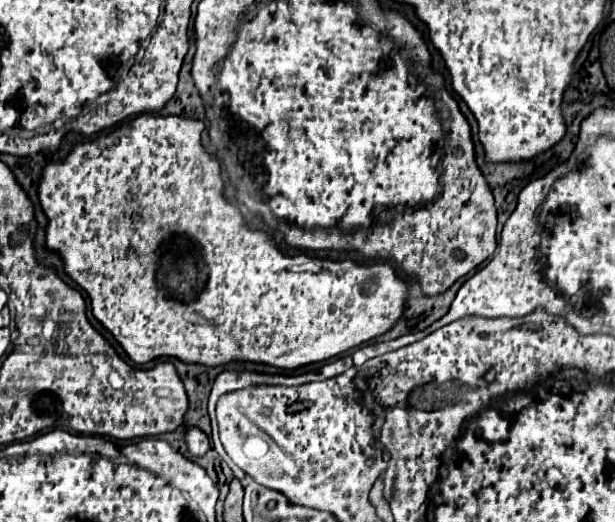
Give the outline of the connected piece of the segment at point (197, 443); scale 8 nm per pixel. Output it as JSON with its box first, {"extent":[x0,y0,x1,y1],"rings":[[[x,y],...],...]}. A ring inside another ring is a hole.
{"extent":[187,429,211,455],"rings":[[[189,429],[187,439],[189,439],[189,445],[187,447],[189,447],[189,451],[193,455],[205,455],[207,449],[211,447],[209,445],[209,437],[203,435],[203,433],[199,433],[199,429]]]}

